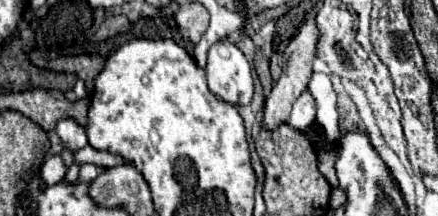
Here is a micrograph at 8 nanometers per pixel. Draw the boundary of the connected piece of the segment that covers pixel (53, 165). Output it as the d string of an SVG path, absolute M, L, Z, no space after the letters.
M52 155L52 157L48 157L48 159L44 161L44 165L42 165L42 169L40 169L40 175L42 175L42 179L44 179L46 185L54 185L54 183L58 183L58 181L64 179L66 171L68 171L68 169L66 169L62 157L60 157L60 155Z

